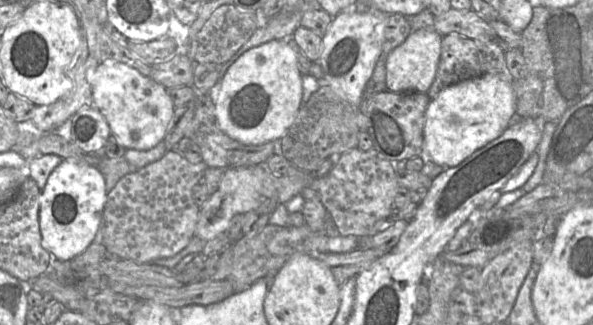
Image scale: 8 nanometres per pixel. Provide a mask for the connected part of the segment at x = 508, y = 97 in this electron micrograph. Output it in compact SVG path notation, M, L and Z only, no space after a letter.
M487 73L451 85L430 100L425 111L423 150L434 163L445 168L457 166L476 150L503 133L510 125L512 115L517 114L512 81L512 77L505 77L504 74Z

